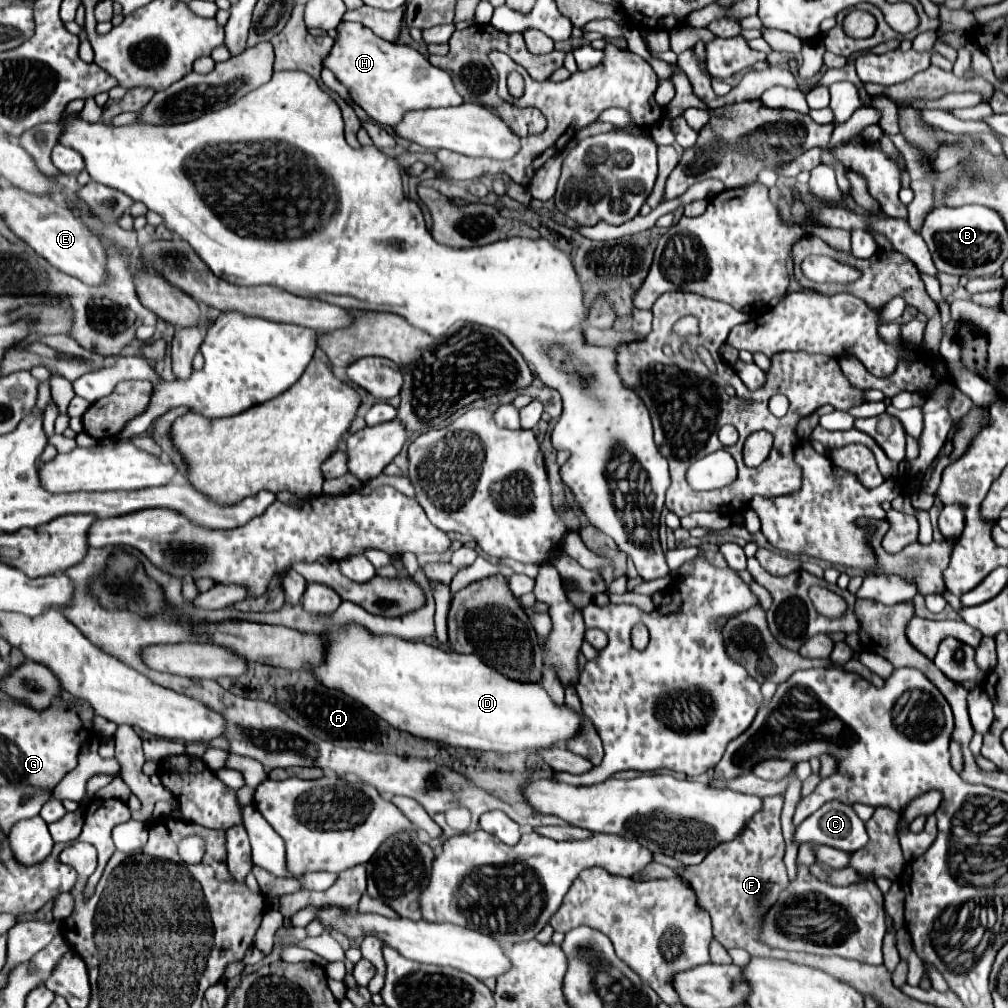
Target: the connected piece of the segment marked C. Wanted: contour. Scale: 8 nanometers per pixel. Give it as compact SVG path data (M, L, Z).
M827 801L809 819L805 819L795 833L797 843L815 841L847 853L853 853L867 843L865 823L847 803Z

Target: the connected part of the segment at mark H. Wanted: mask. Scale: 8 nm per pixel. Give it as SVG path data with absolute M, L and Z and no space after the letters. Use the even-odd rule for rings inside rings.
M339 23L335 45L325 57L323 67L331 69L349 91L351 101L381 125L397 125L407 109L453 107L463 103L447 71L433 67L413 47L395 45L375 37L375 33L361 23Z

